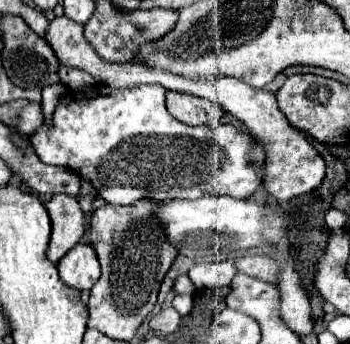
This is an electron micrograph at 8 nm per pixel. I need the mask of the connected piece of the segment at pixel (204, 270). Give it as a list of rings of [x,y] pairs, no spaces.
[[[220,261],[220,263],[198,263],[190,269],[188,277],[194,283],[194,287],[200,289],[218,289],[228,287],[232,277],[236,275],[234,261]]]

